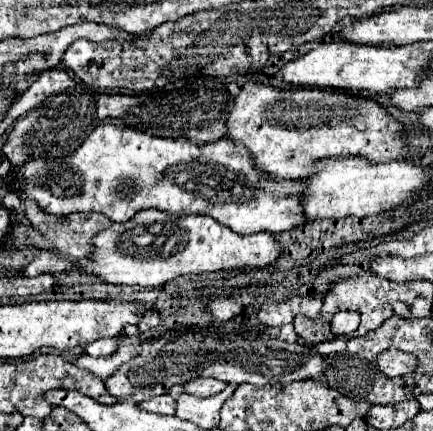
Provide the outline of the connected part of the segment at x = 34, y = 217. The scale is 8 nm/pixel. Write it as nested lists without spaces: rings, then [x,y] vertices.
[[[26,204],[28,222],[52,242],[52,248],[72,258],[88,258],[92,236],[106,230],[112,222],[104,214],[70,214],[56,218],[44,214],[36,204]]]

